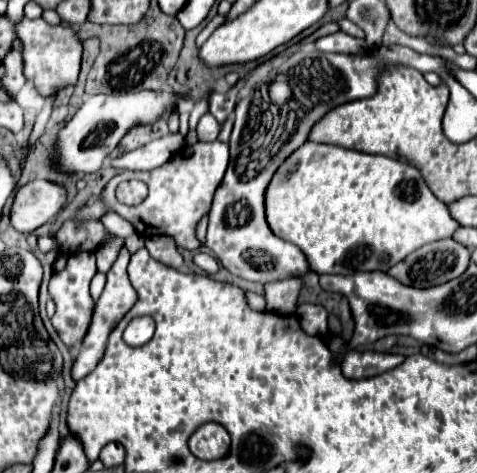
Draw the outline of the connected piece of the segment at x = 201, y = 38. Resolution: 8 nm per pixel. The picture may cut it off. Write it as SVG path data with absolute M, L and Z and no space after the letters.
M216 15L202 31L200 31L200 35L198 35L198 39L196 39L196 43L198 43L198 47L202 47L202 43L220 27L220 25L224 25L224 21L226 21L226 15Z

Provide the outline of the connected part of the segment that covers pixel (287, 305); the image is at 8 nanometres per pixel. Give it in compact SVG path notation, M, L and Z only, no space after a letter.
M300 279L274 281L274 283L264 285L266 311L270 311L270 313L294 313L300 287L302 287Z

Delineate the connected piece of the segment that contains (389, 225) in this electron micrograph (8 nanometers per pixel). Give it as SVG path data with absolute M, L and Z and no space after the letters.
M304 143L276 169L276 175L266 187L264 209L272 233L304 251L310 269L318 275L346 277L358 271L388 271L418 247L452 237L460 227L412 165L386 155L368 155L318 143Z

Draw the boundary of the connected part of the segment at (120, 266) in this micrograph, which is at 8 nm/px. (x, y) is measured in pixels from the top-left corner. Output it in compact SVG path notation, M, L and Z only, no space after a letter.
M126 247L120 251L116 263L112 265L112 269L106 273L106 287L100 295L100 299L96 301L96 307L94 307L94 313L92 313L92 321L90 321L90 327L88 327L88 333L80 345L80 355L76 353L76 359L74 359L74 365L72 365L72 379L78 381L82 377L86 377L94 367L96 363L100 361L100 355L104 353L104 339L108 339L108 331L112 331L112 327L116 327L116 323L132 309L132 305L136 303L136 291L128 279L128 273L126 273L126 267L128 267L128 261L130 261L130 255L126 251Z

